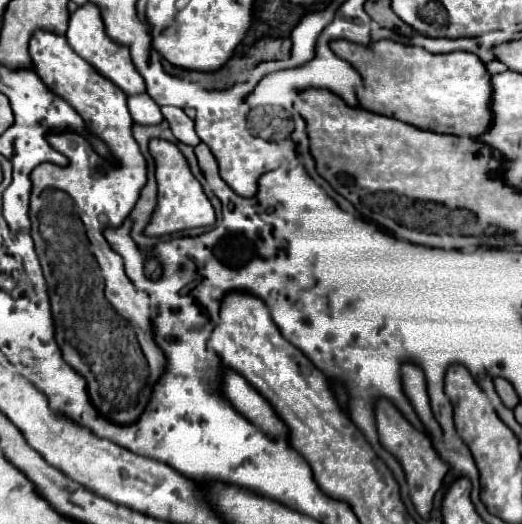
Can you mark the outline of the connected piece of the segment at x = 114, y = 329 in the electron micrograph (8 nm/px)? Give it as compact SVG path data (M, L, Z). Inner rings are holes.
M38 29L30 37L28 51L30 51L30 59L34 63L34 71L40 75L44 85L48 85L48 89L54 95L56 93L62 95L62 99L72 109L76 109L76 113L86 121L88 129L92 133L96 133L110 147L112 155L120 163L116 167L110 167L110 163L106 163L100 155L96 155L92 151L92 147L86 143L86 139L82 139L82 137L76 137L76 135L50 137L52 147L62 151L70 159L70 165L60 167L60 165L44 163L32 171L30 221L32 221L32 239L36 243L36 253L40 257L40 263L42 263L42 269L44 269L44 275L48 281L54 325L58 329L56 341L62 347L64 359L80 375L86 377L90 399L92 399L94 407L100 411L100 415L104 415L112 423L128 425L128 423L138 421L138 417L142 415L146 401L152 393L152 385L164 371L164 357L162 357L162 351L158 351L158 347L152 343L148 297L144 291L136 289L134 283L126 277L122 257L116 251L112 251L112 247L104 239L102 231L106 229L106 225L118 227L134 209L134 205L140 197L140 191L146 183L146 159L140 153L138 143L132 137L134 121L128 113L126 93L120 91L120 87L116 87L112 81L102 77L90 63L86 63L82 57L78 57L66 43L64 35L58 35L50 29Z

